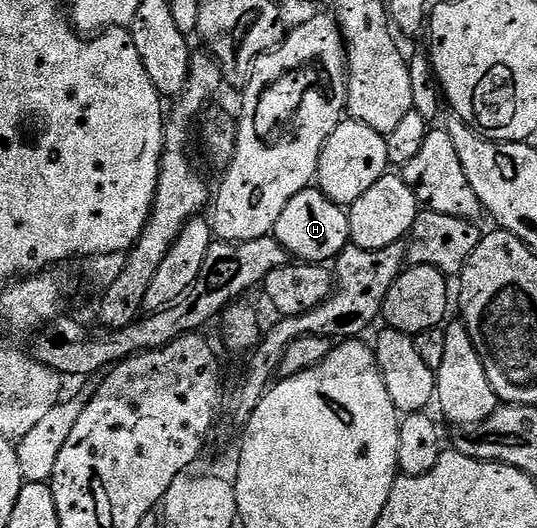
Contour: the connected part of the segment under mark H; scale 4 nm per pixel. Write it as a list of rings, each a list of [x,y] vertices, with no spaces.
[[[318,188],[301,190],[298,195],[280,212],[280,220],[276,220],[272,231],[286,249],[287,255],[294,254],[302,264],[333,263],[345,252],[350,241],[350,216],[343,207],[335,205]]]

